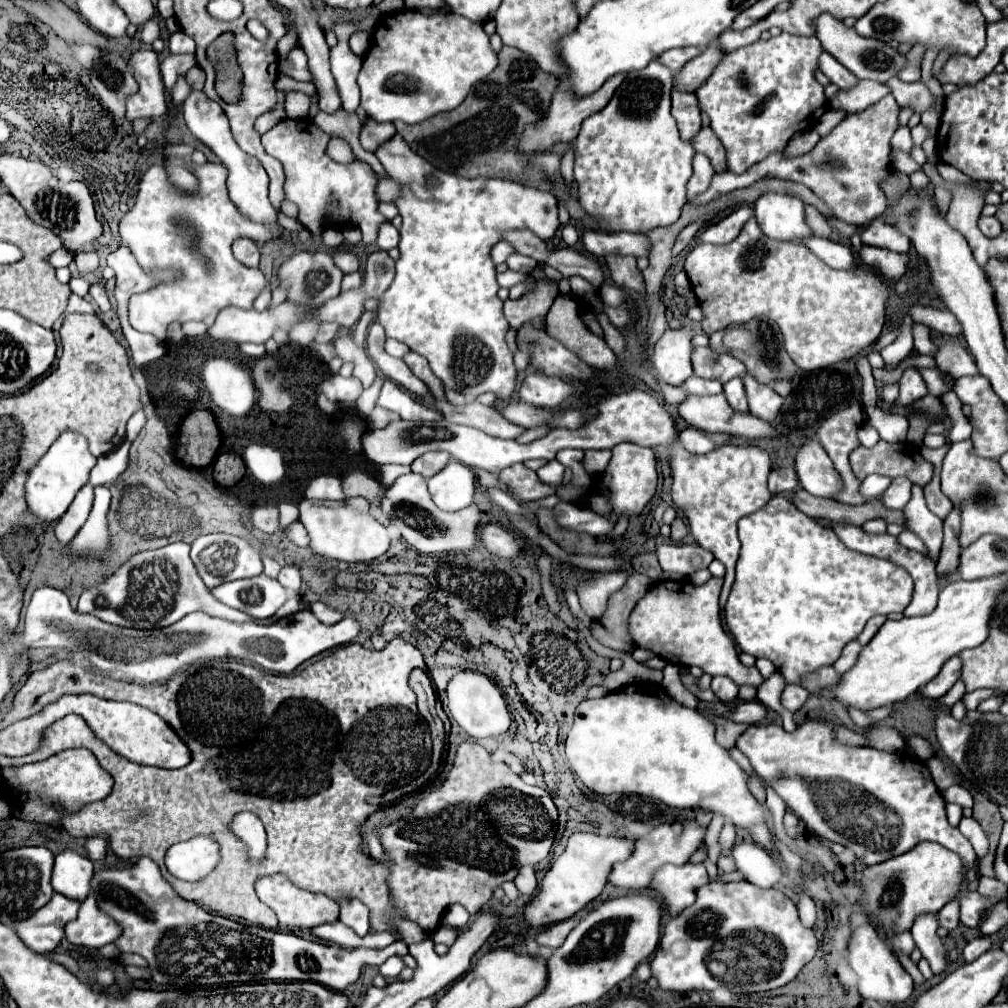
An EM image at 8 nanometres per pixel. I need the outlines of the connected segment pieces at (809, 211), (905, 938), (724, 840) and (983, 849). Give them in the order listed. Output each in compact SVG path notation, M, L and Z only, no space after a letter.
M805 204L806 222L819 237L829 239L832 229L828 221L811 205Z
M909 931L899 933L899 935L893 935L893 939L889 939L889 941L891 941L891 947L895 951L903 953L903 955L911 955L911 951L915 949L915 943L913 943L913 937L911 937Z
M727 821L727 823L723 825L723 829L721 829L719 845L721 845L725 851L729 851L729 849L733 847L733 843L735 843L735 825Z
M963 817L961 823L959 823L959 831L971 841L977 857L985 857L987 851L989 851L989 839L985 835L985 831L981 829L981 825L973 819L973 817Z

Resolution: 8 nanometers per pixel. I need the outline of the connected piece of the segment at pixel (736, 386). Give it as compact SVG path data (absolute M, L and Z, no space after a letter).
M739 377L731 379L729 383L723 385L723 395L727 397L729 405L739 411L739 413L747 413L747 399L745 399L745 389L743 389L743 381Z

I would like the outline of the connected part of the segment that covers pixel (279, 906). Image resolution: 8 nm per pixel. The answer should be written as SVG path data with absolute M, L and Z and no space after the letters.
M285 875L265 876L257 881L257 895L273 909L280 925L289 927L317 927L337 921L337 905L323 893L303 891L293 887Z

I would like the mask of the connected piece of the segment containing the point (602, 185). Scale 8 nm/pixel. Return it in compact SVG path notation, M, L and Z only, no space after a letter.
M651 61L643 71L633 71L617 87L607 107L591 115L575 139L575 181L579 187L579 203L585 209L583 225L599 231L631 231L645 233L655 227L667 227L679 219L685 197L685 183L691 177L691 159L695 155L689 141L683 141L671 119L673 73L659 61Z

